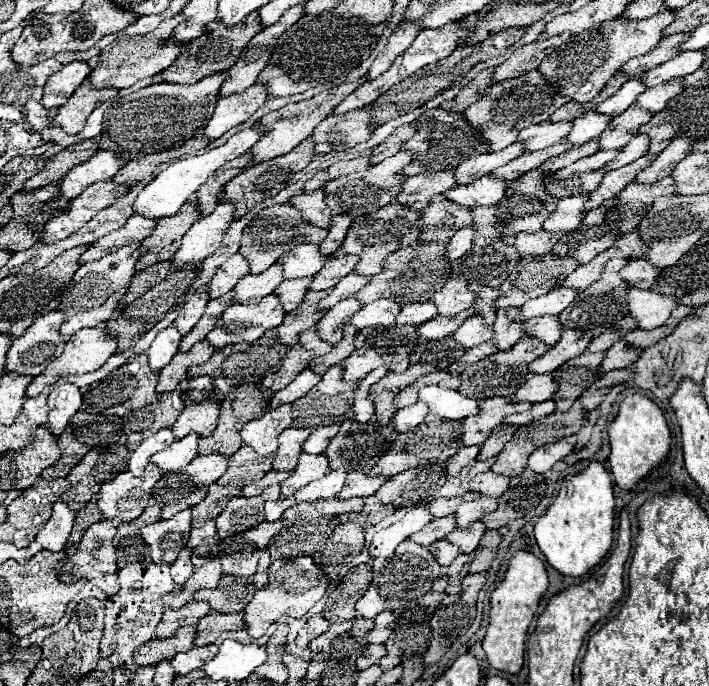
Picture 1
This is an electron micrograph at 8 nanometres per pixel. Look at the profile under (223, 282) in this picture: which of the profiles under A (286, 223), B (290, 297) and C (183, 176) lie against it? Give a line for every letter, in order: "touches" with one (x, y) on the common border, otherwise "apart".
A: touches (247, 260)
B: apart
C: apart

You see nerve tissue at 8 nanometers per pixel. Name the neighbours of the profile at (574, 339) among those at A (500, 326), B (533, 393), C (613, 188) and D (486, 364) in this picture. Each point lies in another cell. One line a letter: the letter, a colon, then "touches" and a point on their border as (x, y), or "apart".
A: apart
B: touches (540, 373)
C: apart
D: touches (537, 359)

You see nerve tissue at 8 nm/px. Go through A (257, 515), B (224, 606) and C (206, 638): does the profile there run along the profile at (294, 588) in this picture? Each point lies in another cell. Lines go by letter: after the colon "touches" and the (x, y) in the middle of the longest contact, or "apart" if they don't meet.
A: apart
B: touches (250, 600)
C: touches (244, 619)

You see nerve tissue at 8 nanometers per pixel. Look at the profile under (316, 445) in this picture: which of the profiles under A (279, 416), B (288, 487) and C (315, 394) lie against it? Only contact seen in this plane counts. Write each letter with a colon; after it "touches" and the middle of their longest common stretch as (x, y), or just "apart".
A: apart
B: touches (313, 453)
C: touches (324, 425)

